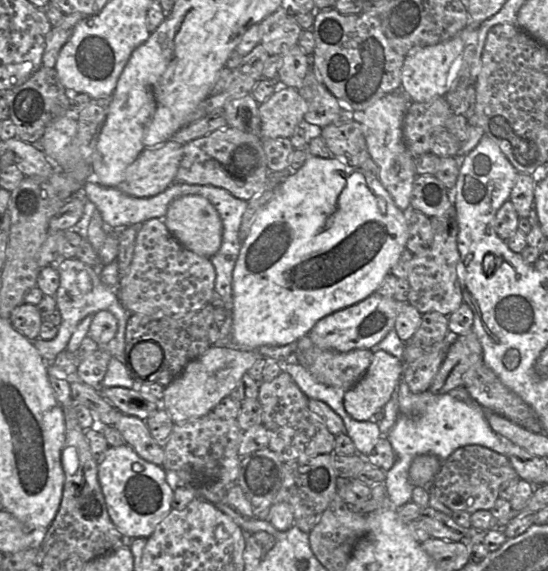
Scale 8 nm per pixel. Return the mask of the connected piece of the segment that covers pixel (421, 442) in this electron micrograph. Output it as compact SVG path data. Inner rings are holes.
M401 379L398 384L398 405L396 422L387 436L395 453L395 463L387 472L385 482L371 487L371 495L368 500L364 503L348 504L349 509L353 512L362 515L370 514L376 509L386 506L388 504L388 497L394 508L399 508L412 501L414 486L409 478L409 468L413 460L419 455L434 455L441 462L444 462L455 450L467 445L479 445L499 454L507 455L507 447L501 441L501 435L492 430L485 415L486 410L475 400L471 401L471 404L466 404L452 397L449 392L444 394L433 394L429 390L426 390L420 393L412 393L407 383Z

